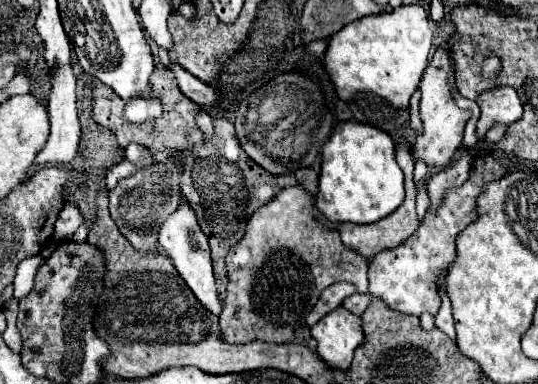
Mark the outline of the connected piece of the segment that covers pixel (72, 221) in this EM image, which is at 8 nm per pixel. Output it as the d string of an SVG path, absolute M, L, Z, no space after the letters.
M68 201L64 203L64 207L60 209L58 213L58 219L56 219L56 227L54 227L54 235L52 235L52 241L54 243L62 243L62 241L70 241L72 235L76 233L76 229L84 223L84 217L80 213L80 209L76 207L76 203Z

